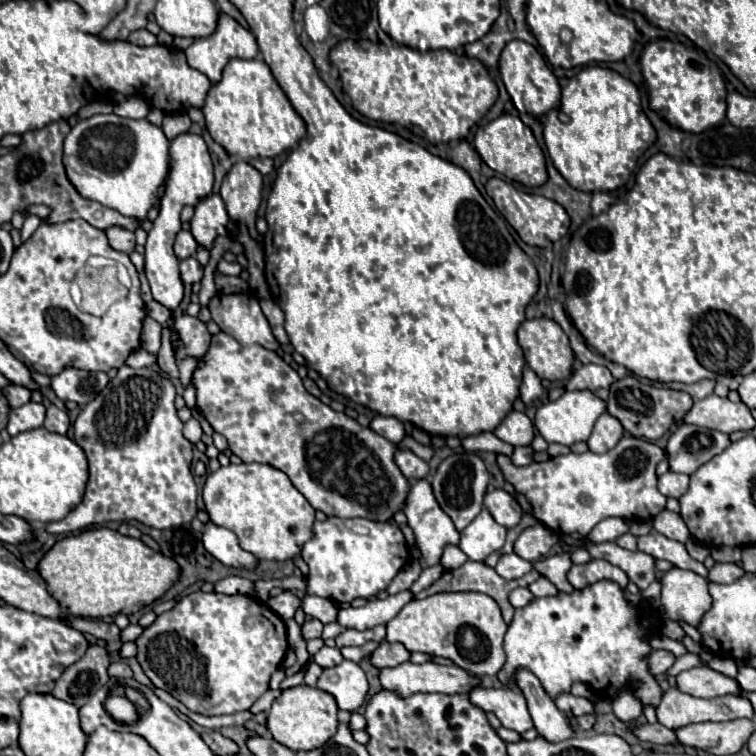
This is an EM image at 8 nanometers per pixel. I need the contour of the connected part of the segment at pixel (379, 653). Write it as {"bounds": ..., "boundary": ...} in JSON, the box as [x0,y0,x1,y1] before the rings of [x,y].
{"bounds":[372,642,410,668],"boundary":[[[382,642],[374,652],[372,652],[372,664],[376,668],[394,668],[402,662],[410,660],[410,652],[402,644],[390,644]]]}

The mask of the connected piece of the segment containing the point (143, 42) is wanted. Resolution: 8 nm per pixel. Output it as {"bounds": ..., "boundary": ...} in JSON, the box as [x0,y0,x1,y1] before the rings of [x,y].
{"bounds":[128,30,158,46],"boundary":[[[138,30],[138,32],[132,32],[128,36],[128,42],[134,44],[134,46],[154,46],[158,40],[154,34],[150,34],[148,30]]]}

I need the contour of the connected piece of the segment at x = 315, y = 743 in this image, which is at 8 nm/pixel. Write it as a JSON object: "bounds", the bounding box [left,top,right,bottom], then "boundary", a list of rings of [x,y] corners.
{"bounds":[268,684,338,750],"boundary":[[[300,684],[296,688],[284,690],[274,702],[268,712],[268,730],[272,738],[290,750],[314,750],[320,748],[330,736],[334,736],[338,728],[338,706],[332,694]]]}

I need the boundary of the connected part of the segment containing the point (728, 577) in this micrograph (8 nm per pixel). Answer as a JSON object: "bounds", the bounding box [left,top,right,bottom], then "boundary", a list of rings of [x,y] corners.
{"bounds":[708,564,744,584],"boundary":[[[714,564],[708,570],[708,580],[716,584],[732,584],[744,574],[744,570],[738,564]]]}

